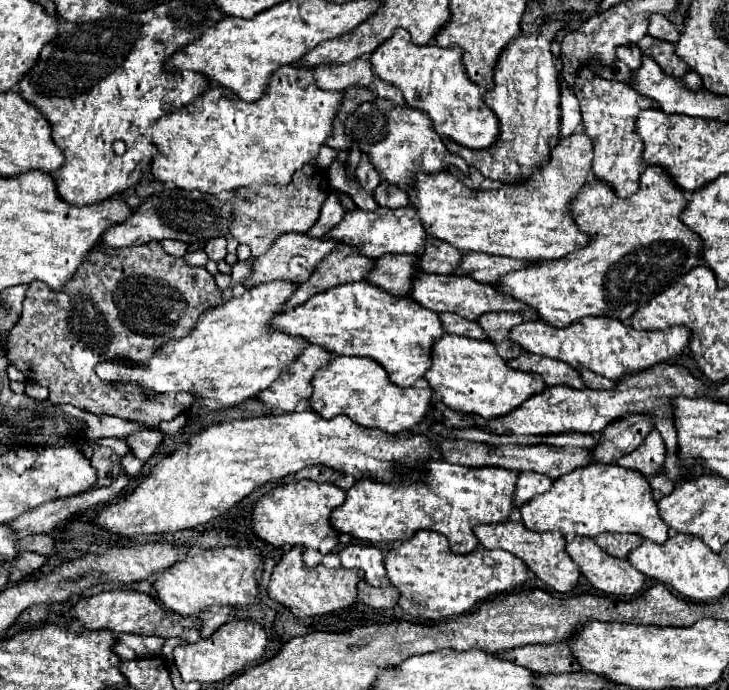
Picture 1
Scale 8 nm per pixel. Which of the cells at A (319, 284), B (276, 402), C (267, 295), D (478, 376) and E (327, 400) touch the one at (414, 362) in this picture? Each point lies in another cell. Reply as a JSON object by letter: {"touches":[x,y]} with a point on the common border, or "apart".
{"A":{"touches":[324,291]},"B":{"touches":[323,347]},"C":{"touches":[285,331]},"D":{"touches":[430,355]},"E":{"touches":[381,365]}}

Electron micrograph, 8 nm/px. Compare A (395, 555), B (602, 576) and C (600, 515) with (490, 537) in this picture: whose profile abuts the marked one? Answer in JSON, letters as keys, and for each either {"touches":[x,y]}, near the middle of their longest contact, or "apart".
{"A":{"touches":[506,551]},"B":{"touches":[570,557]},"C":{"touches":[544,531]}}

